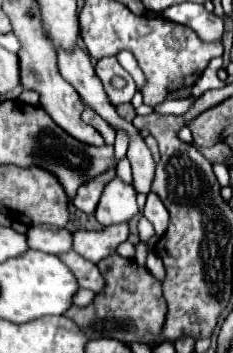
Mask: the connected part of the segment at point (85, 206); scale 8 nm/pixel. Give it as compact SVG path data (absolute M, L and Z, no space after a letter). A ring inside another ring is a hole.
M109 170L109 172L101 174L101 176L95 176L95 178L91 178L87 184L79 186L77 196L73 198L75 208L79 208L79 210L85 212L85 214L93 214L95 208L97 208L99 194L101 194L101 190L103 190L103 184L105 184L107 180L111 180L111 176L115 176L115 170Z

